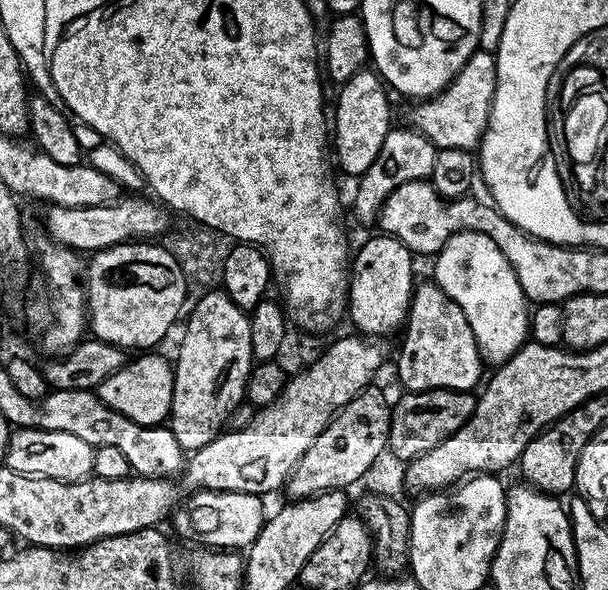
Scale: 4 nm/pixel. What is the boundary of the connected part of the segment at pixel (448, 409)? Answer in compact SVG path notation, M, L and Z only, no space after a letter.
M434 389L433 391L410 391L401 394L401 399L391 404L392 420L388 434L387 448L394 456L411 461L424 453L430 453L446 437L458 433L476 408L477 396L472 391L451 391L450 389Z

